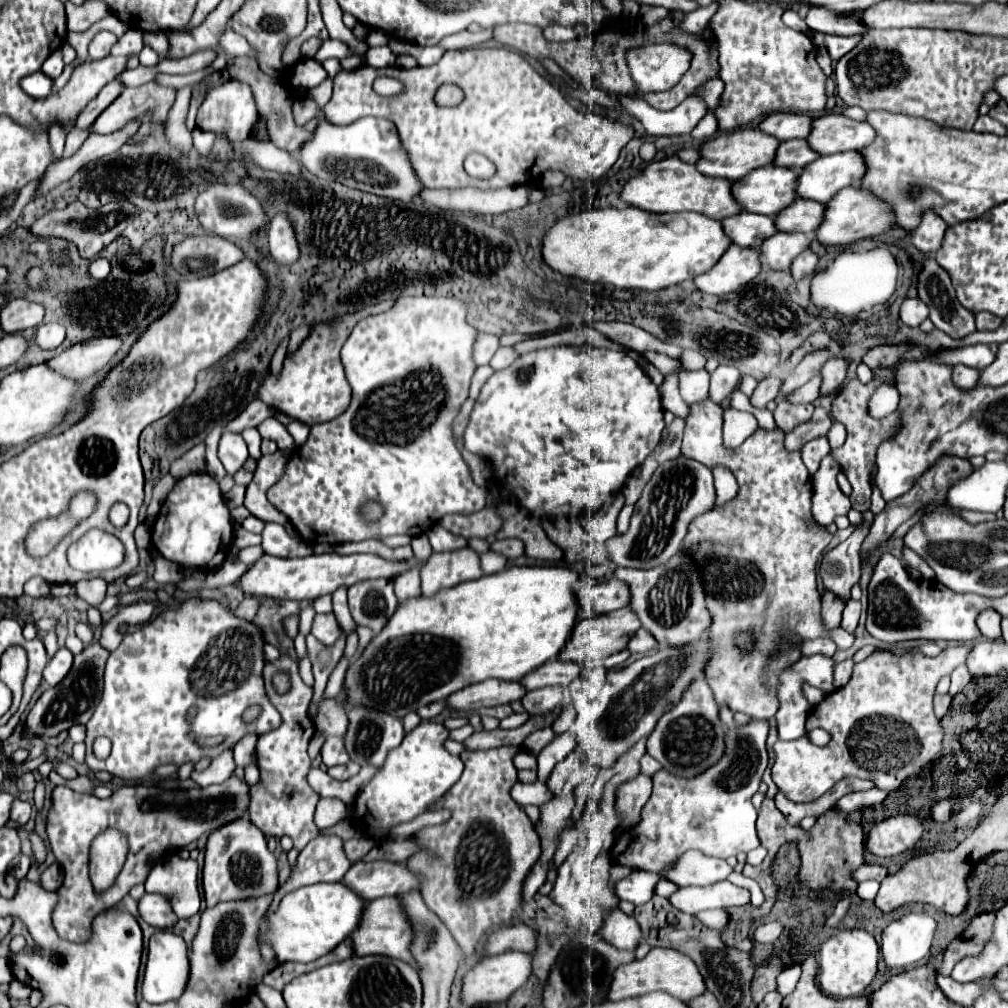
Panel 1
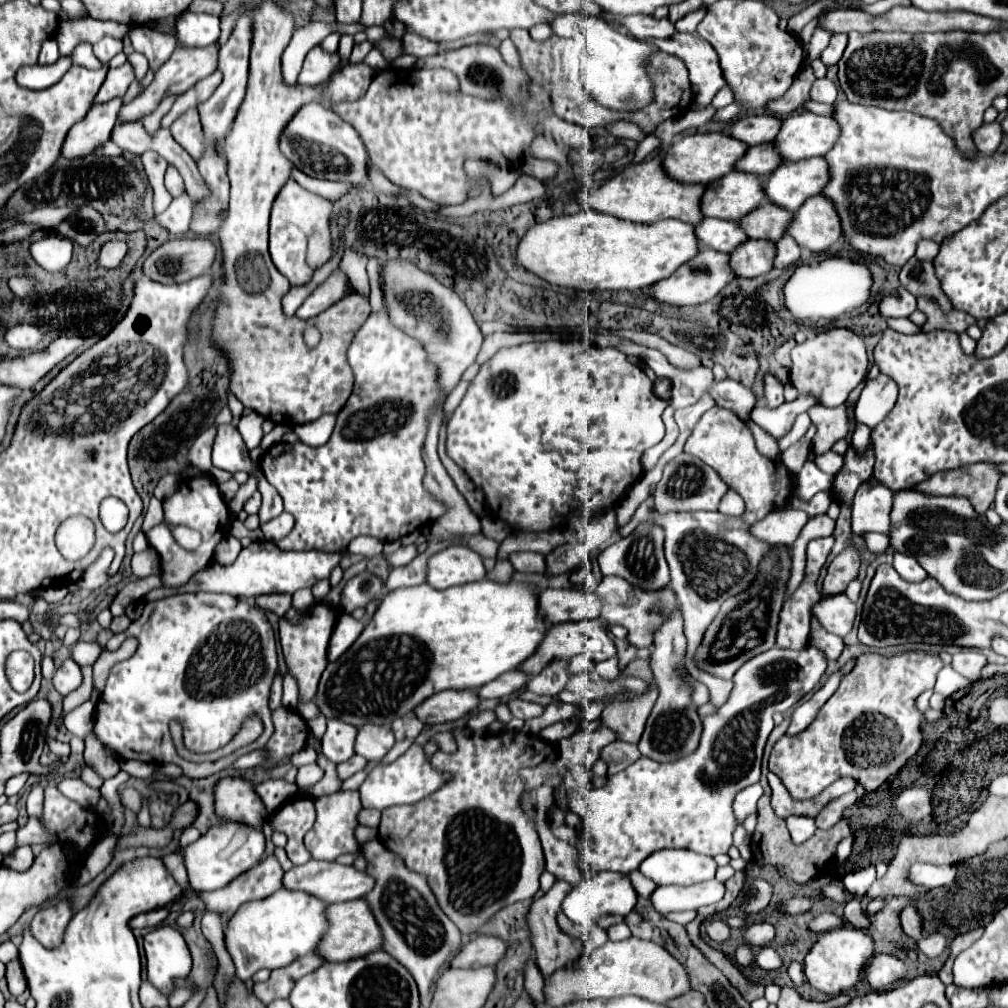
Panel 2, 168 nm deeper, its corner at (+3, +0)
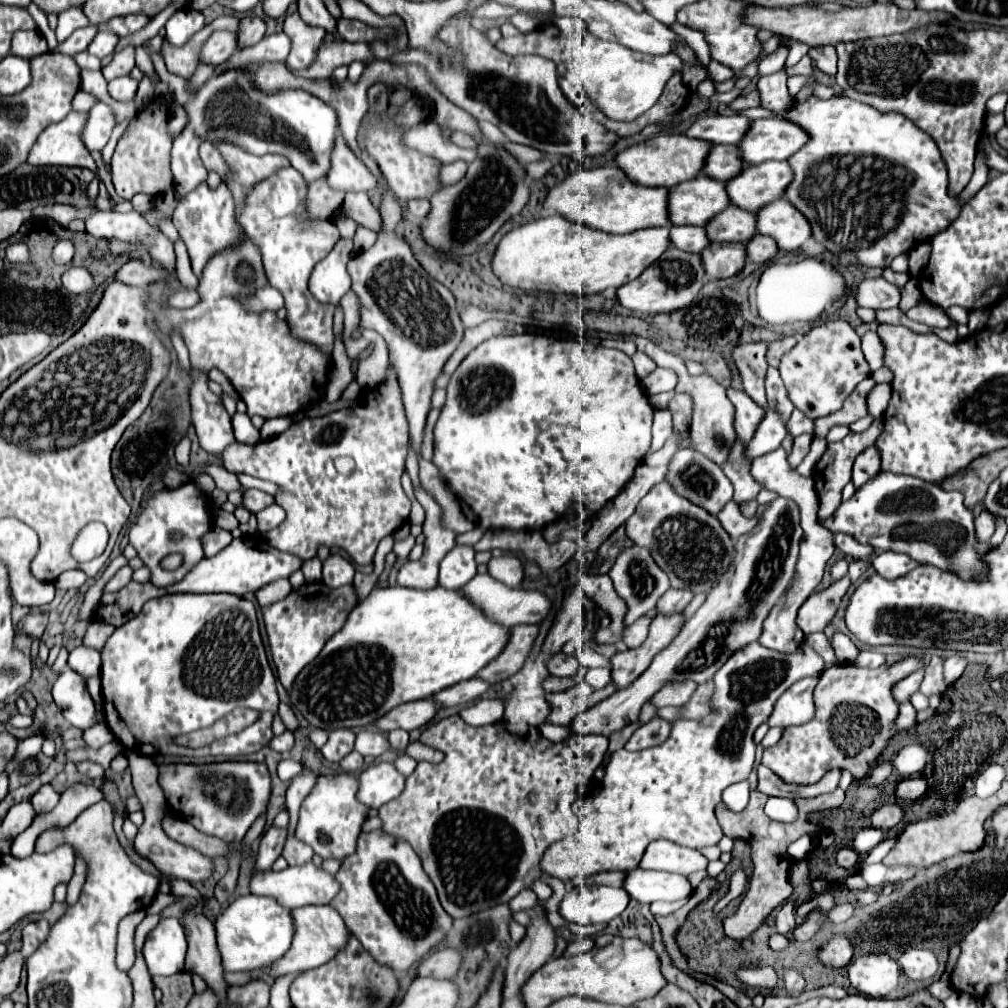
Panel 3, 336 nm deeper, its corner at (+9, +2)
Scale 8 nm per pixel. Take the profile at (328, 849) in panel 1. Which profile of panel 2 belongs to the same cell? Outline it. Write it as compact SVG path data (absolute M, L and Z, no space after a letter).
M339 791L333 795L315 797L315 811L317 811L317 821L311 827L311 831L305 835L305 845L311 851L313 859L335 861L339 855L359 851L361 845L355 839L355 827L359 825L357 815L361 811L361 801L357 791Z

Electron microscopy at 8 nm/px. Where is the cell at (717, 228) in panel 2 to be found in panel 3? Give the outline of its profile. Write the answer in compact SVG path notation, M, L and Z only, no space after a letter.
M673 225L671 227L671 243L689 253L701 253L711 241L707 237L705 227L697 225Z

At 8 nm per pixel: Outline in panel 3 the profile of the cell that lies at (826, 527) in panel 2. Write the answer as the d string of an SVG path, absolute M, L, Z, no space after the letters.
M879 473L821 525L833 533L849 533L879 551L905 553L921 565L951 571L965 581L983 581L987 577L983 555L975 549L979 541L975 537L973 511L963 505L959 491L943 491L935 483Z

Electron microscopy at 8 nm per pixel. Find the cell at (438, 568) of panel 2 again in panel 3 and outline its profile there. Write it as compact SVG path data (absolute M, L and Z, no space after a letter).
M457 545L439 563L439 585L445 589L461 589L475 575L475 551L469 545Z

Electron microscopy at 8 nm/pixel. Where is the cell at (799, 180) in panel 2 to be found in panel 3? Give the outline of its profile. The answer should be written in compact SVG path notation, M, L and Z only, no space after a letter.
M765 161L747 165L727 183L731 203L751 213L761 211L765 205L781 199L793 181L793 169L787 161Z

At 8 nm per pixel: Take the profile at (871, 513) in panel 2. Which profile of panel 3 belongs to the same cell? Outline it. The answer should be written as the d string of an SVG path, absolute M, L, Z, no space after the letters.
M869 447L865 453L861 453L861 457L857 457L857 461L853 465L855 489L861 489L861 485L865 485L869 479L873 479L879 471L881 471L881 467L877 461L877 449Z

